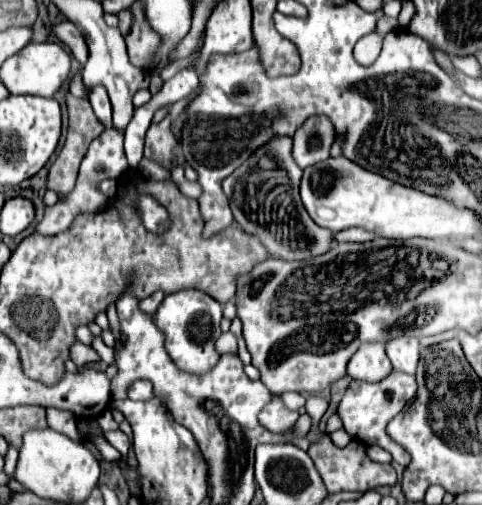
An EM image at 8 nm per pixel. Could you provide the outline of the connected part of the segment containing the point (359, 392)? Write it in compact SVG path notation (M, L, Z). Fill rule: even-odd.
M393 369L385 379L381 379L379 383L365 383L365 381L357 381L353 379L339 403L337 413L343 419L343 427L345 431L351 435L351 439L361 441L365 445L379 445L383 449L387 449L393 455L393 461L397 461L399 465L409 465L411 455L393 439L389 439L387 435L387 423L407 405L407 401L411 401L417 393L417 381L413 375L405 375L403 371Z

